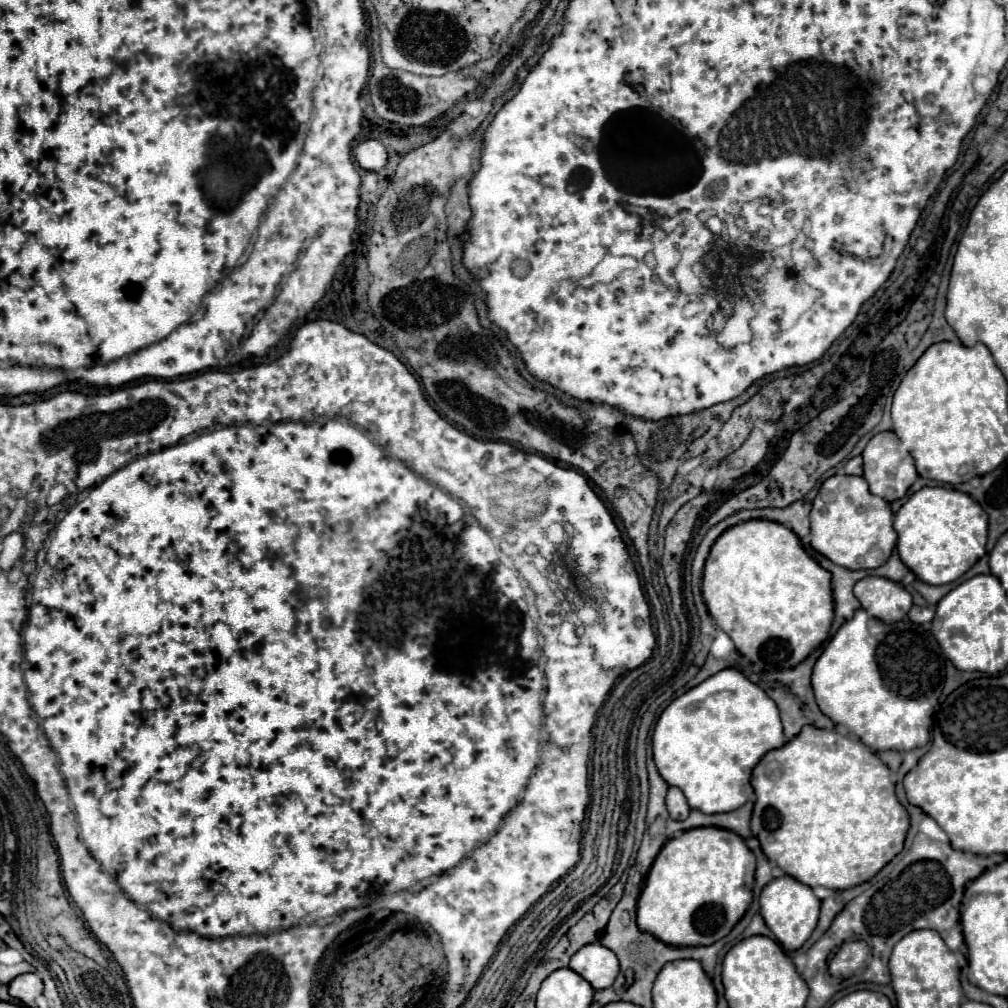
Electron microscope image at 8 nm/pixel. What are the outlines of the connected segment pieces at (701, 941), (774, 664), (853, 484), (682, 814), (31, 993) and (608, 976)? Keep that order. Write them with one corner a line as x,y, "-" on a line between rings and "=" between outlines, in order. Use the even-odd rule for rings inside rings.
694,827
664,843
638,899
638,927
672,945
708,945
738,923
752,901
756,857
744,839
720,827
=
750,519
726,529
712,545
704,567
702,595
712,619
730,635
736,649
762,671
778,671
798,665
828,639
834,613
830,577
802,549
792,529
768,519
=
836,473
828,477
810,511
812,541
810,545
824,557
848,569
876,569
884,565
896,545
896,531
892,527
892,509
886,499
870,493
864,477
=
670,787
670,789
668,789
666,807
668,807
668,813
670,813
674,819
686,819
686,817
690,815
690,805
688,805
684,793
682,793
678,787
=
24,973
24,975
18,975
10,985
10,995
16,997
18,1001
22,1001
24,1005
30,1005
38,995
42,995
42,979
34,973
=
598,941
576,951
576,955
570,959
570,969
582,975
594,989
610,987
620,971
616,955

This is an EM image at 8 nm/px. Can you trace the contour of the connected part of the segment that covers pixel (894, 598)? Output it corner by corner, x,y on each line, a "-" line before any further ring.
864,577
856,583
854,595
872,617
884,623
894,623
896,619
906,617
912,607
910,593
900,583
886,577

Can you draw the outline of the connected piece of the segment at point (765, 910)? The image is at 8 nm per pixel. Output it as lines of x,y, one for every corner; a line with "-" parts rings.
782,875
774,881
770,881
762,893
760,893
760,915
764,917
770,931
776,935
776,939
782,943
784,949
792,951
798,949
814,931
818,923
820,913
820,899
812,893
812,889
790,875

